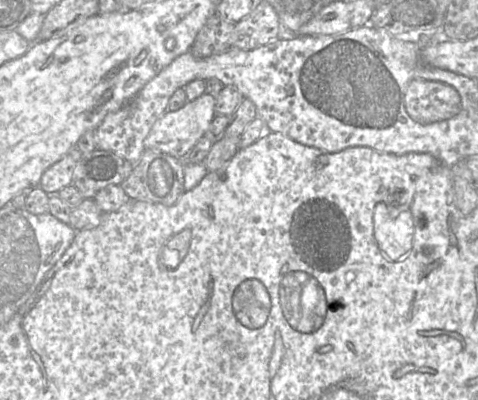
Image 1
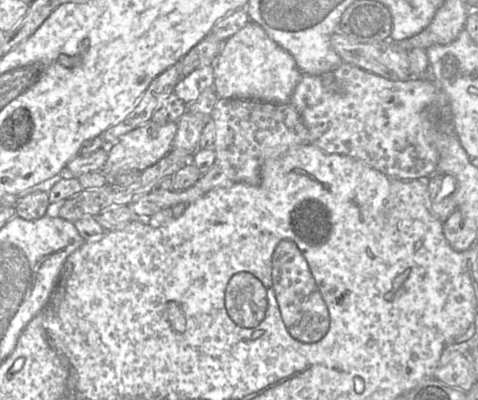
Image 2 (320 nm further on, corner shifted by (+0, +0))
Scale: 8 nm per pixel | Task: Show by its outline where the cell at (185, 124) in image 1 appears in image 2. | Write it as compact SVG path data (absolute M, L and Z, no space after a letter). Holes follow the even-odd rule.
M150 120L138 126L111 147L100 171L106 175L108 183L121 173L144 171L170 152L176 132L176 122L157 124Z

